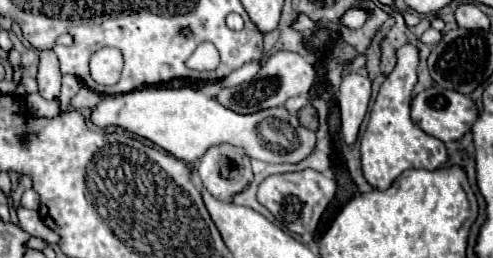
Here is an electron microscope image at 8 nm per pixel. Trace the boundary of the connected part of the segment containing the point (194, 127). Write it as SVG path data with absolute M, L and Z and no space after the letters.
M212 83L201 84L198 88L145 86L127 94L105 96L97 108L93 108L91 122L103 130L121 126L123 130L151 140L183 162L195 162L211 146L223 142L231 142L247 150L251 158L267 164L299 164L315 150L315 132L303 128L297 114L291 114L287 108L277 106L253 114L239 114L223 106L215 97L217 92L218 87Z

